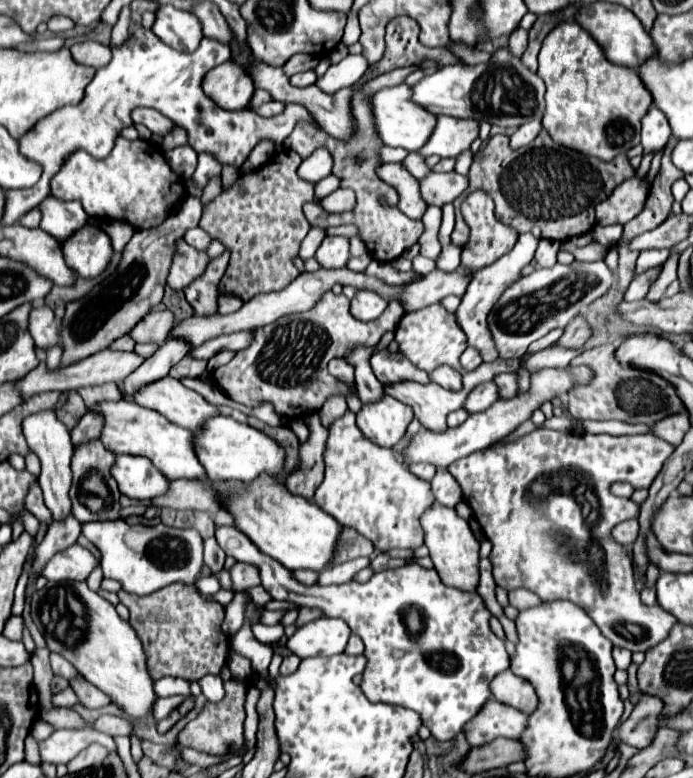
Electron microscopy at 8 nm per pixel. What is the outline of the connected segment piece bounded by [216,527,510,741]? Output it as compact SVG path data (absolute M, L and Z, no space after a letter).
M220 527L216 529L216 541L224 549L226 555L246 561L250 565L260 567L262 587L270 593L276 601L298 603L300 607L320 607L324 609L326 617L340 617L344 619L352 633L358 635L364 645L364 657L368 659L364 669L364 679L360 683L364 695L370 701L382 701L388 705L400 705L412 709L420 715L422 725L426 725L434 739L448 741L456 737L462 727L482 709L482 705L492 697L488 683L504 669L510 667L510 659L504 647L504 641L498 639L490 629L490 611L486 609L482 597L478 593L464 593L454 587L444 587L438 573L434 569L424 569L420 565L404 565L398 569L386 569L374 573L366 583L344 583L344 585L330 585L320 587L312 585L306 587L294 579L292 571L282 567L276 559L264 555L238 531L236 527Z

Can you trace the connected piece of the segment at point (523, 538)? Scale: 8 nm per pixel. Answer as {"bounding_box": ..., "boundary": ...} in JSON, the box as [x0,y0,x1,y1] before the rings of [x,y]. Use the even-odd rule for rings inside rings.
{"bounding_box":[448,427,676,651],"boundary":[[[542,427],[514,443],[484,449],[468,455],[466,459],[458,459],[448,467],[448,471],[460,483],[464,501],[472,507],[474,517],[486,533],[486,539],[492,543],[490,561],[498,587],[506,591],[526,587],[542,601],[572,601],[588,613],[588,617],[598,625],[602,635],[612,641],[612,645],[628,651],[648,651],[666,639],[666,633],[676,623],[676,617],[666,613],[662,607],[646,607],[640,601],[626,549],[610,535],[614,525],[636,517],[640,507],[632,499],[610,495],[610,485],[616,481],[626,481],[636,489],[648,489],[672,451],[674,447],[654,433],[622,437],[590,433],[574,435]],[[582,551],[588,555],[590,565],[576,559],[576,555]]]}

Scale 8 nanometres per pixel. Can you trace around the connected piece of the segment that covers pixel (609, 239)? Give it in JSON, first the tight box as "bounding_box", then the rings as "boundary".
{"bounding_box":[590,225,622,247],"boundary":[[[596,225],[594,231],[590,233],[594,237],[594,241],[602,243],[604,247],[612,247],[618,243],[618,239],[622,237],[622,225],[608,225],[608,227],[602,227],[602,225]]]}

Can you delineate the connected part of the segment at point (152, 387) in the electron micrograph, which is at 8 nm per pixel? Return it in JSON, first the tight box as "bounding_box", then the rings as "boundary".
{"bounding_box":[120,377,220,431],"boundary":[[[164,377],[164,379],[158,379],[154,383],[146,383],[144,387],[136,389],[132,395],[124,393],[124,389],[120,387],[120,393],[122,393],[122,399],[126,401],[132,401],[140,407],[146,407],[146,409],[152,409],[152,411],[158,411],[160,415],[164,415],[170,423],[176,423],[180,427],[186,427],[190,431],[198,431],[198,427],[202,425],[204,419],[208,417],[214,417],[214,415],[220,415],[218,413],[218,407],[208,403],[200,393],[184,387],[178,379],[172,379],[172,377]]]}

